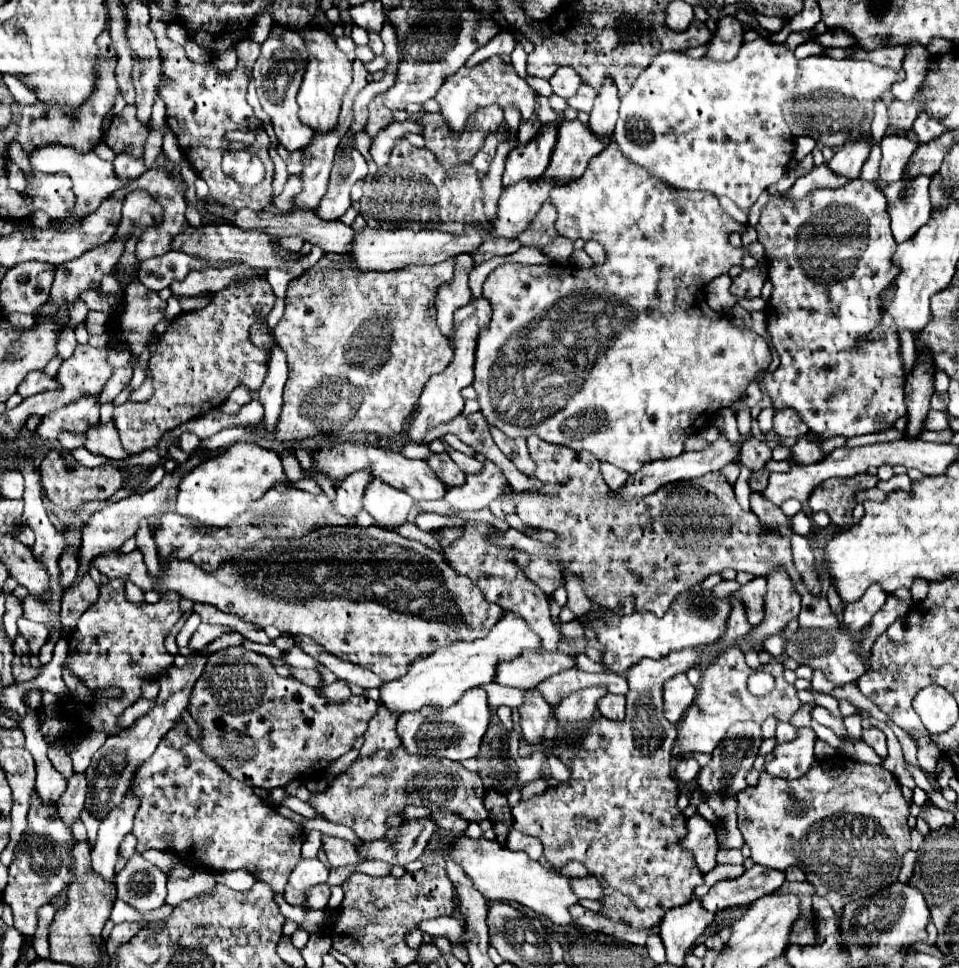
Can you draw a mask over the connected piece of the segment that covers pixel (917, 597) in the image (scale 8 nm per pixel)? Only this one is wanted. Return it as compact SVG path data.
M917 578L917 580L913 582L913 586L911 586L913 600L915 600L915 602L921 602L921 600L925 600L925 596L927 596L928 590L929 582L926 580L921 580L921 578Z

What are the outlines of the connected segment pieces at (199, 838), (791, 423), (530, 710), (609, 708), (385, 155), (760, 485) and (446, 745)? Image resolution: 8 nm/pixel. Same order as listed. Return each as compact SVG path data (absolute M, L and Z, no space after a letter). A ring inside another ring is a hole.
M177 724L167 732L167 736L159 742L157 750L143 766L137 770L133 780L135 794L141 798L141 806L135 816L133 834L137 836L137 852L145 852L149 848L165 850L167 840L171 846L167 850L177 856L183 854L183 860L191 860L197 854L197 864L209 866L215 872L237 870L247 862L253 862L257 870L257 878L271 884L273 892L283 892L289 880L289 874L301 860L301 830L299 826L277 814L275 808L263 804L263 800L253 792L249 784L241 784L239 780L231 780L223 768L219 768L209 756L201 752L197 742L187 734L183 724Z
M777 412L773 418L773 430L777 436L803 436L809 432L807 424L803 424L803 420L799 420L799 416L795 416L795 412Z
M525 690L525 700L519 708L519 714L523 738L531 744L539 744L543 740L543 730L551 714L551 706L543 700L543 694L539 690Z
M605 694L599 700L599 712L605 718L611 718L611 720L623 720L623 716L625 716L625 696Z
M393 122L379 132L379 136L373 140L373 146L371 146L371 156L379 168L387 164L395 140L405 136L407 132L413 132L411 122Z
M764 470L751 474L749 478L749 485L751 486L751 490L753 492L762 491L768 484L769 475L770 473Z
M483 688L467 690L457 704L449 708L439 708L433 716L421 718L421 712L407 712L401 716L397 724L397 732L401 736L403 748L411 754L427 754L427 756L443 756L449 760L467 760L479 754L481 740L491 724L491 712L487 702L487 692Z

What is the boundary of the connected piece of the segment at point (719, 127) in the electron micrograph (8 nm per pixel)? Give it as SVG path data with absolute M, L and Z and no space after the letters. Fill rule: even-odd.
M769 38L743 44L739 56L723 64L689 58L683 52L661 52L621 98L615 142L629 160L635 160L665 184L727 196L747 214L757 198L785 174L793 156L793 134L783 118L781 104L797 98L795 76L797 58L793 52L785 44L771 44Z

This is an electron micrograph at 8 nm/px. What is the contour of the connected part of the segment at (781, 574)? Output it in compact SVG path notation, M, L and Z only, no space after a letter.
M775 568L767 574L767 596L765 596L765 620L747 634L747 644L755 650L767 636L781 634L781 630L799 616L801 596L793 586L791 576L785 568Z

